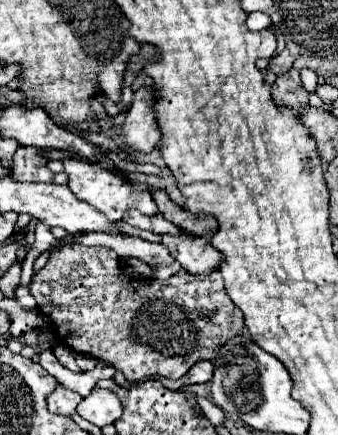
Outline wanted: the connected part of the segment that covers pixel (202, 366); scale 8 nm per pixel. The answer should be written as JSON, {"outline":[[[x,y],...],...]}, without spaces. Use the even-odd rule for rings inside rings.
{"outline":[[[201,360],[197,362],[183,378],[179,380],[167,380],[167,378],[159,378],[167,388],[171,390],[179,390],[183,386],[189,386],[189,384],[201,384],[201,382],[209,382],[213,376],[213,364],[207,362],[207,360]]]}

